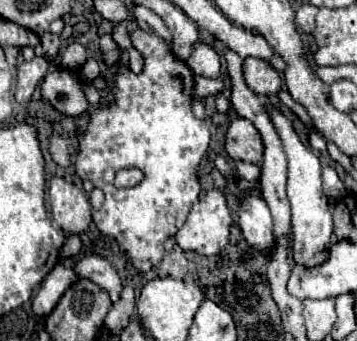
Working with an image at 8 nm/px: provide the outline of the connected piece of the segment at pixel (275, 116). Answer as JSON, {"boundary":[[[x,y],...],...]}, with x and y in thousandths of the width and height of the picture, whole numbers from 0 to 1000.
{"boundary":[[[748,311],[754,346],[793,416],[804,452],[804,575],[821,622],[821,762],[832,774],[899,774],[910,762],[910,727],[927,710],[933,633],[922,622],[916,575],[899,557],[899,481],[894,463],[838,411],[815,352],[770,311]]]}

